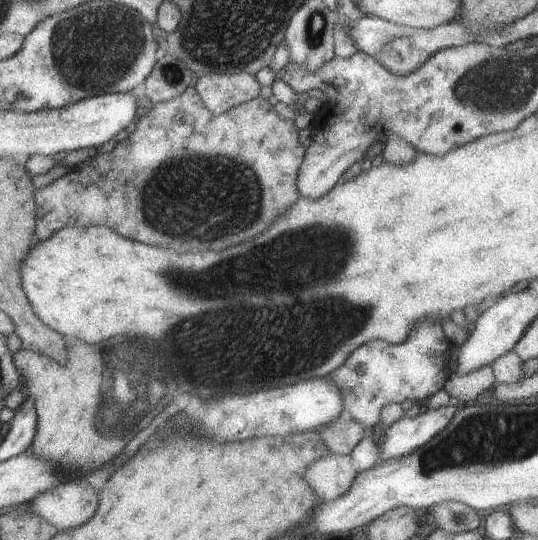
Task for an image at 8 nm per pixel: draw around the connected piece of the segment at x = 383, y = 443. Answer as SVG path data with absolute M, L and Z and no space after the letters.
M451 400L446 407L427 409L415 418L406 416L397 420L394 425L386 427L378 441L382 451L381 461L406 457L426 445L441 430L444 430L446 425L449 425L454 411L456 407L452 405Z

